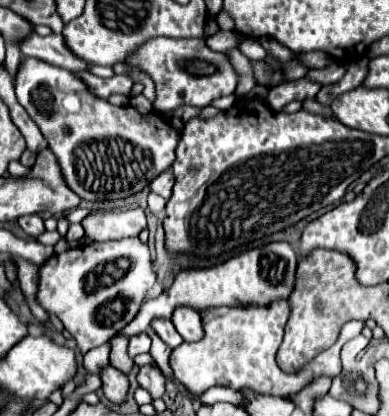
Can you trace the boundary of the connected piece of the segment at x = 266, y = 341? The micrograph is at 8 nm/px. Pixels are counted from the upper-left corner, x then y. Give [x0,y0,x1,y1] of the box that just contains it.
[170,302,362,398]

